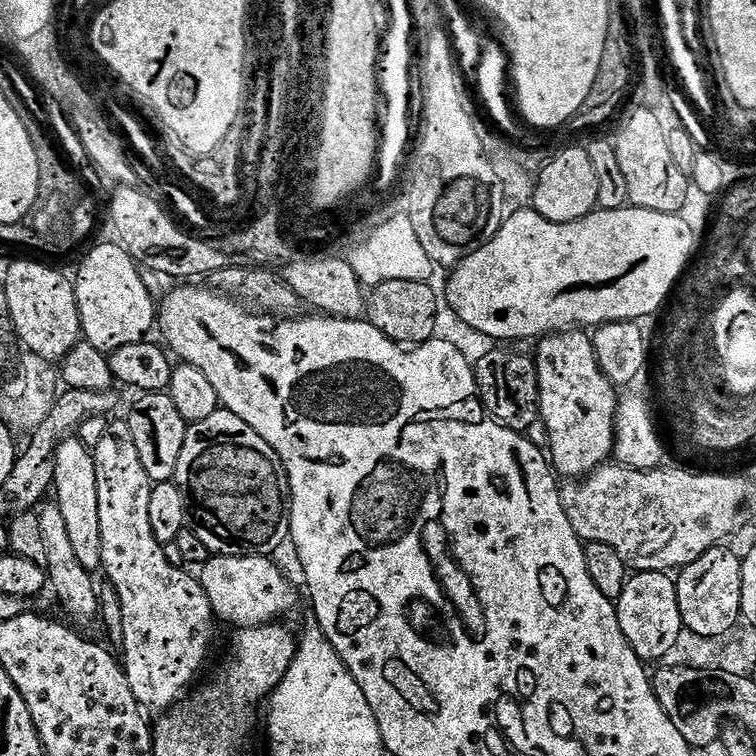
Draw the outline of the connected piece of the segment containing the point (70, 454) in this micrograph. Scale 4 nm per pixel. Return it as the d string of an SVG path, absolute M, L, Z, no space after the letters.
M79 438L60 440L54 448L53 478L57 486L57 502L60 504L63 521L66 522L74 555L87 572L95 573L101 567L95 455Z

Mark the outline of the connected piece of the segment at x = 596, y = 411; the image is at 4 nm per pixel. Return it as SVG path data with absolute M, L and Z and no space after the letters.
M580 330L549 334L539 341L540 349L534 355L540 387L539 419L548 431L547 455L560 478L587 477L613 455L618 392L600 369L593 341L584 340L583 335Z

